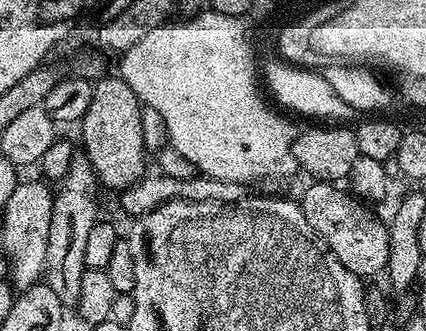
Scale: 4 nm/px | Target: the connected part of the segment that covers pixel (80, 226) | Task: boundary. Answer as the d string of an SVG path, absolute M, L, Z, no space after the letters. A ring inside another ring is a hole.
M77 150L74 158L70 158L66 174L58 181L58 189L52 199L50 230L46 238L46 258L42 273L43 283L48 284L54 294L58 294L58 302L62 302L68 310L75 309L78 293L82 291L82 274L86 271L86 241L91 228L102 216L100 192L102 193L102 188L97 181L92 160L87 152Z

